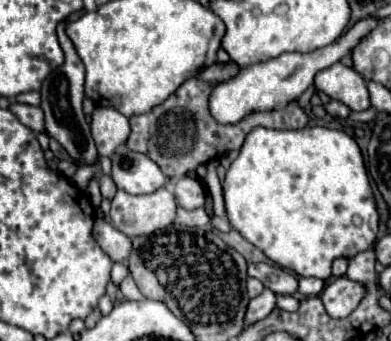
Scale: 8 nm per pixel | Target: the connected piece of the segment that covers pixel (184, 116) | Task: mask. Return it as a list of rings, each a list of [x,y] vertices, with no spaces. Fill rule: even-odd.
[[[236,62],[206,66],[196,76],[188,78],[168,100],[164,100],[152,112],[142,114],[142,116],[132,116],[130,118],[132,134],[126,142],[126,146],[130,150],[146,154],[150,160],[154,160],[160,166],[160,170],[168,178],[174,178],[174,176],[184,176],[186,172],[194,172],[200,164],[208,164],[210,160],[216,160],[230,150],[240,150],[246,134],[254,126],[278,128],[278,130],[298,130],[298,128],[308,126],[308,116],[296,100],[288,102],[284,108],[278,108],[278,110],[252,112],[246,118],[242,118],[238,124],[232,124],[232,126],[216,122],[210,114],[212,88],[216,88],[220,82],[224,82],[228,78],[234,78],[238,72],[240,72],[240,66]]]

